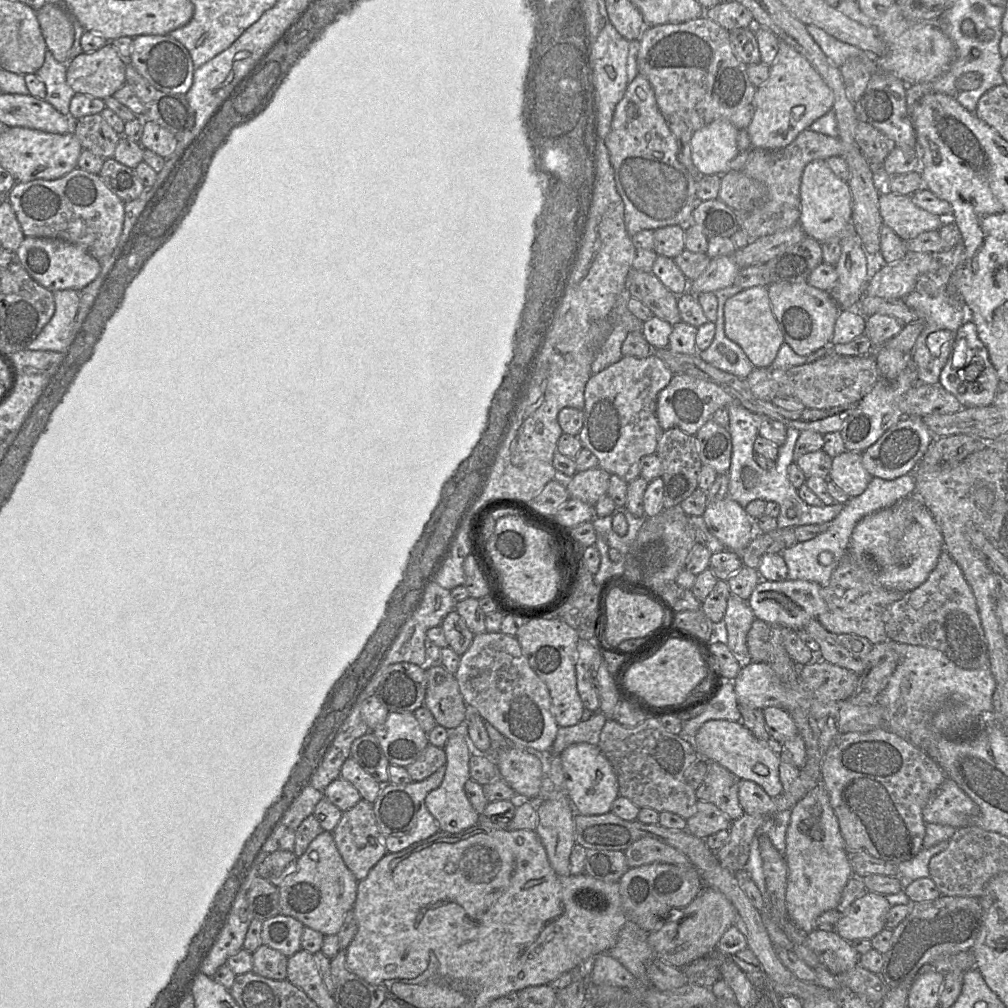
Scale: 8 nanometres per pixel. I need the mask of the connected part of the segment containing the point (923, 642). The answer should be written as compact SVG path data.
M946 551L941 553L927 580L892 603L883 620L888 638L894 642L934 648L963 669L989 667L975 596L962 571Z

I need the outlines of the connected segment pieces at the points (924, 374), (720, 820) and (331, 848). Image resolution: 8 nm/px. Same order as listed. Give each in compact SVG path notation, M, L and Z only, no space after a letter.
M950 250L932 253L941 266L936 272L921 275L914 291L903 298L906 305L912 309L923 324L923 330L918 335L912 352L912 362L917 369L920 383L939 384L940 373L947 362L959 328L968 319L964 303L948 295L947 288L953 274L952 252Z
M698 800L695 813L686 820L686 823L686 830L689 833L705 839L721 830L728 830L732 820L716 805Z
M323 831L297 859L297 867L279 887L280 914L292 916L304 927L324 936L337 935L345 915L353 910L358 880L344 863L332 832Z

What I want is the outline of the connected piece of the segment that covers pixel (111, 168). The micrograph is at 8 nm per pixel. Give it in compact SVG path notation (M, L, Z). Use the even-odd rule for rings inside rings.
M114 158L104 159L98 176L124 203L136 199L145 188L134 168L121 164Z

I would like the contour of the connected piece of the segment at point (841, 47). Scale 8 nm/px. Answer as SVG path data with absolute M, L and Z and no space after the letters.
M806 25L806 28L830 62L839 68L849 58L865 53L856 46L836 39L815 25Z

